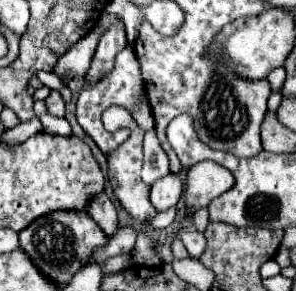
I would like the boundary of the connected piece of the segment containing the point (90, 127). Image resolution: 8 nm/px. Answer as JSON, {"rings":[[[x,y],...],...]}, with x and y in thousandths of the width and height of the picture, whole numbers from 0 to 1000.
{"rings":[[[426,158],[385,213],[385,241],[372,254],[358,254],[351,268],[338,268],[324,289],[311,296],[284,296],[284,309],[270,316],[264,344],[257,344],[257,412],[264,426],[284,440],[284,454],[331,495],[331,509],[345,515],[345,529],[378,529],[399,502],[412,502],[432,467],[439,467],[439,440],[405,440],[392,454],[365,454],[345,426],[345,392],[358,371],[372,364],[412,364],[432,385],[446,385],[473,351],[480,351],[480,316],[486,316],[486,282],[480,282],[480,254],[473,254],[473,227],[459,213],[453,172],[446,158]]]}

